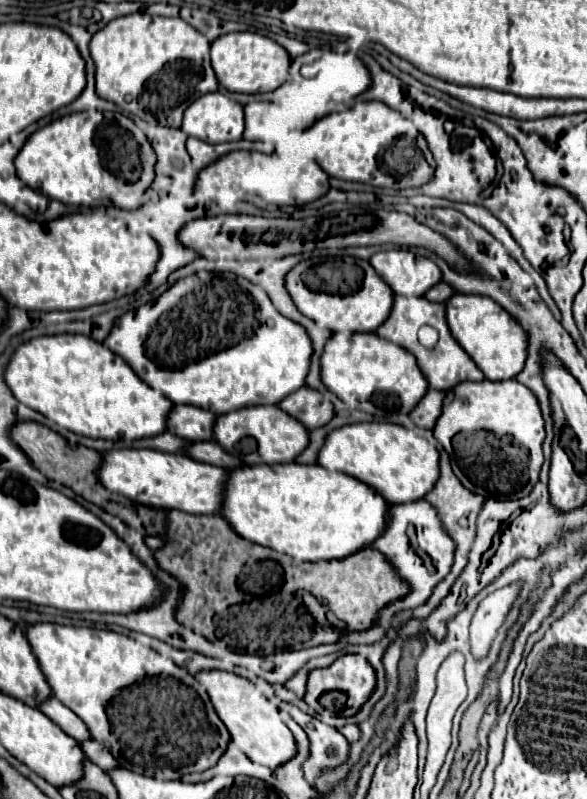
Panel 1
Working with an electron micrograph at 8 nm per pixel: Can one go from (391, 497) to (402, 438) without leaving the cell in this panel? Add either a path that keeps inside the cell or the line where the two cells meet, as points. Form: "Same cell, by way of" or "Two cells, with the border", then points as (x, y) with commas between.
Same cell, by way of (385, 473), (398, 450)

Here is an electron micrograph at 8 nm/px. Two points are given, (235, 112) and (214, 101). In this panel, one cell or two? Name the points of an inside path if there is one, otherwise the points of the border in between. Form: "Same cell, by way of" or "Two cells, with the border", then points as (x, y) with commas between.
Same cell, by way of (222, 101)

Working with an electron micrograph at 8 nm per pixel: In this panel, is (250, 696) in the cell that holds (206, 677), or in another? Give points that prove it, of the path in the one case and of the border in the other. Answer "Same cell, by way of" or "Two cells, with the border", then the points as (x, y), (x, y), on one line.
Same cell, by way of (228, 693)

